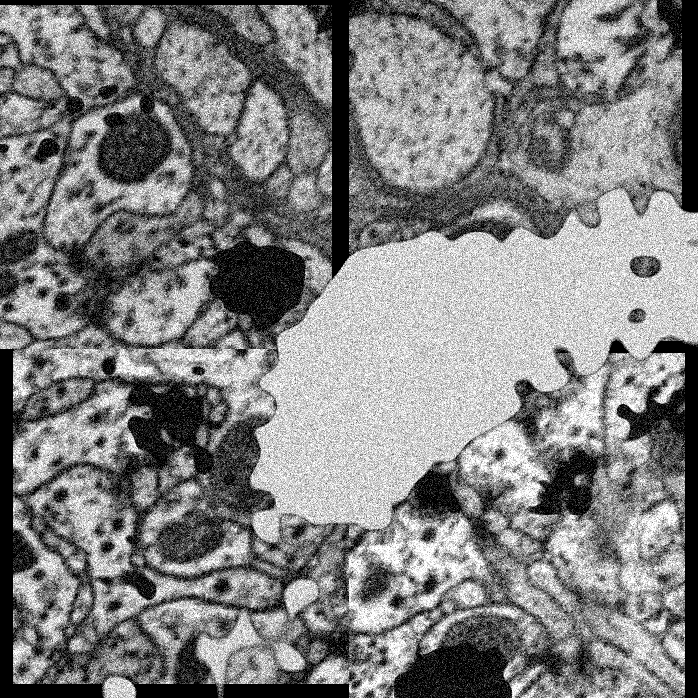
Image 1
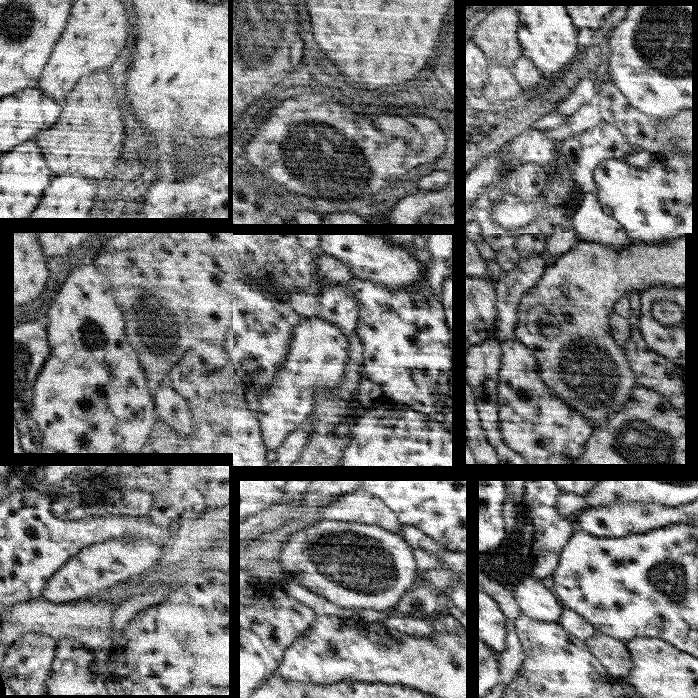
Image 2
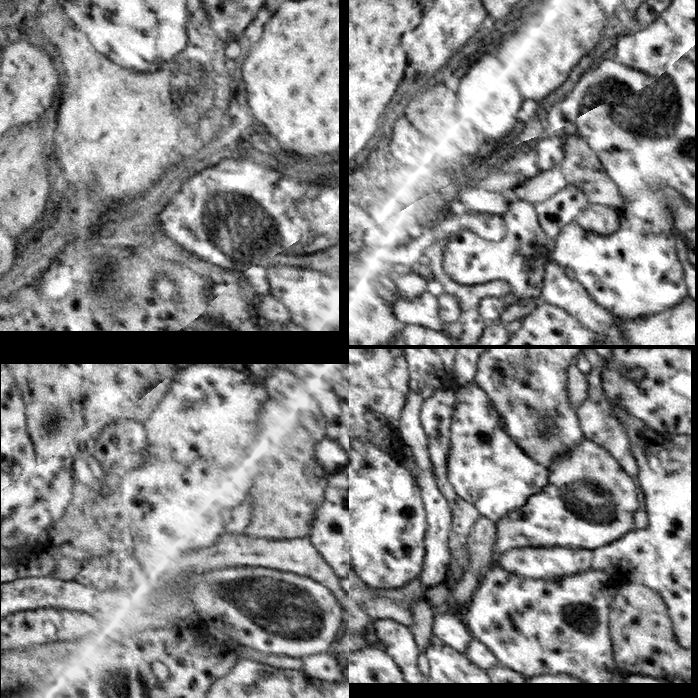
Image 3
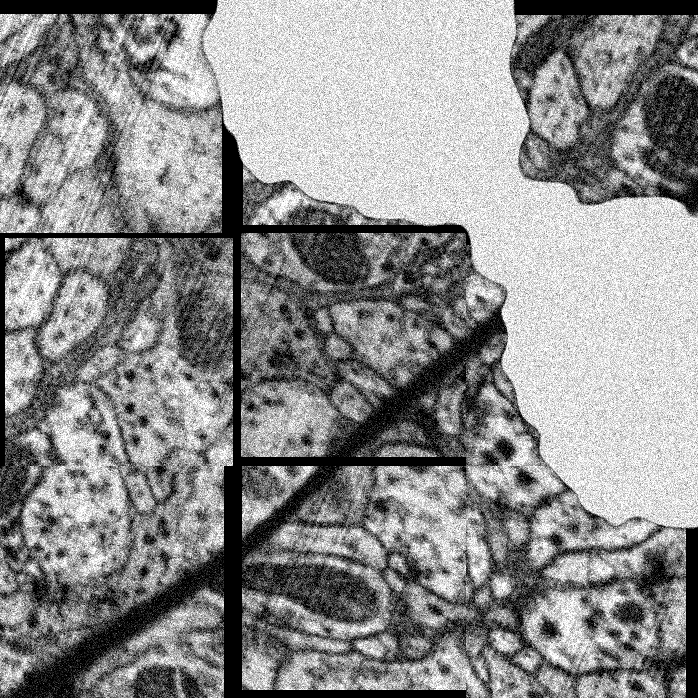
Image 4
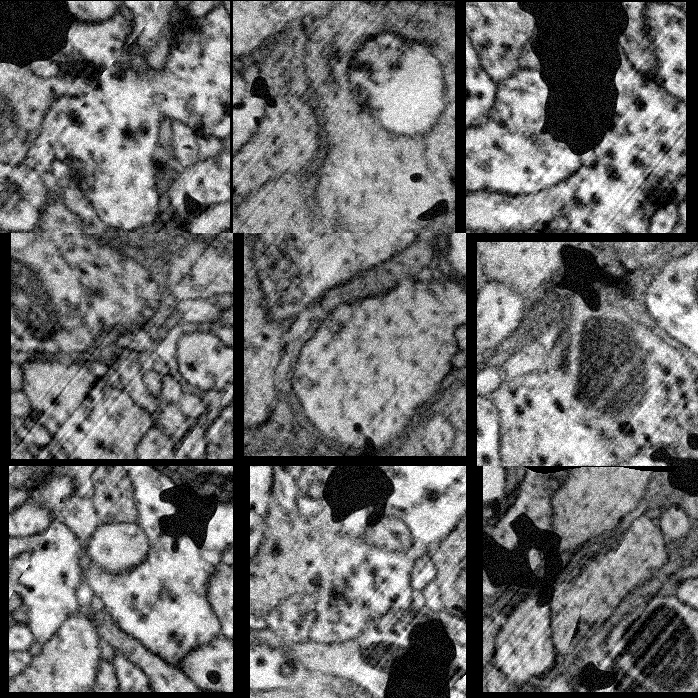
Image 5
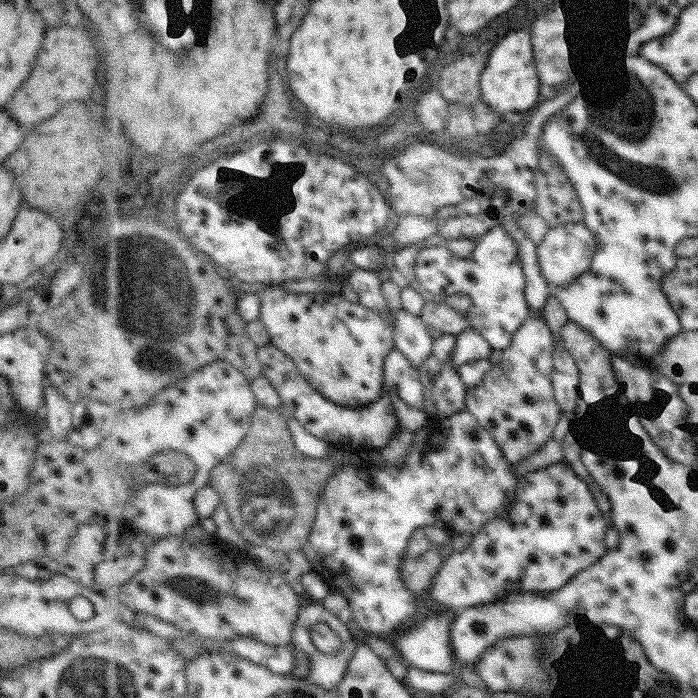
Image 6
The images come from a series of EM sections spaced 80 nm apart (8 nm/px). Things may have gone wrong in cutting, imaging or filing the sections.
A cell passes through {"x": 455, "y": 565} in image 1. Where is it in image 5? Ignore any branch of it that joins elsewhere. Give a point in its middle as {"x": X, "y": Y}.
{"x": 108, "y": 128}

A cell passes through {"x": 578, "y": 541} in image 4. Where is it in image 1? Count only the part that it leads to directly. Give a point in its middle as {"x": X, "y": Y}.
{"x": 180, "y": 537}

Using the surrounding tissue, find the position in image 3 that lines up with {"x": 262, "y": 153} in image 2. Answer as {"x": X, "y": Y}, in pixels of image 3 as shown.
{"x": 186, "y": 222}

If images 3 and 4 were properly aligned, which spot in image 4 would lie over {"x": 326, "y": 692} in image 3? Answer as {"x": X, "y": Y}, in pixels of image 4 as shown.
{"x": 396, "y": 676}

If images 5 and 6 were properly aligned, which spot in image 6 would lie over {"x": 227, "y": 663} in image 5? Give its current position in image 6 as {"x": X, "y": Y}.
{"x": 686, "y": 353}

